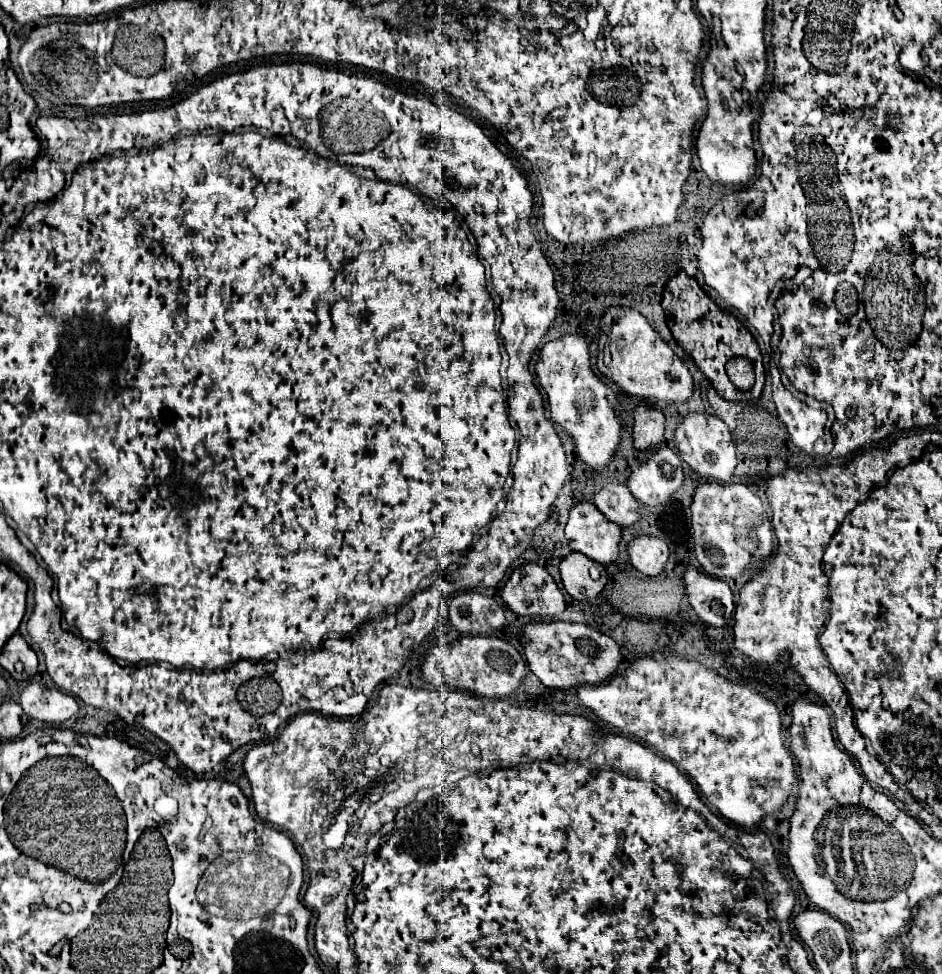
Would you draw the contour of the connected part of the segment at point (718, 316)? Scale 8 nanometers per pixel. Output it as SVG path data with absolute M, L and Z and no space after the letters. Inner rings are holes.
M680 271L676 277L672 277L666 285L664 297L662 297L662 307L668 319L668 327L676 339L676 343L696 361L698 369L706 375L706 379L712 383L712 387L718 391L718 395L726 401L744 401L744 399L758 399L762 395L764 389L764 365L762 365L762 353L758 349L756 339L752 337L752 333L730 313L722 311L696 283L694 277L686 275L684 271ZM732 357L748 357L750 361L756 361L756 385L752 387L752 391L742 393L738 389L734 389L734 385L730 383L728 375L726 375L726 363Z

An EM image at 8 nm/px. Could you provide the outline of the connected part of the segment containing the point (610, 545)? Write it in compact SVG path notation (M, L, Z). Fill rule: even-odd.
M592 501L578 503L570 511L564 533L572 551L584 553L600 565L612 565L618 559L622 529L616 523L604 519Z

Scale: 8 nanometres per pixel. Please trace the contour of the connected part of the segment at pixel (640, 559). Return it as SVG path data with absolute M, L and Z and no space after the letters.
M636 537L628 551L630 563L646 577L658 577L670 559L668 545L658 537Z

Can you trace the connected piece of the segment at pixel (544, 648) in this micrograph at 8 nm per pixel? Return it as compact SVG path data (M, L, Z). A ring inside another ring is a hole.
M532 623L524 629L524 657L528 661L530 671L548 687L566 691L580 685L598 685L608 681L618 665L622 663L622 653L618 643L582 623Z

